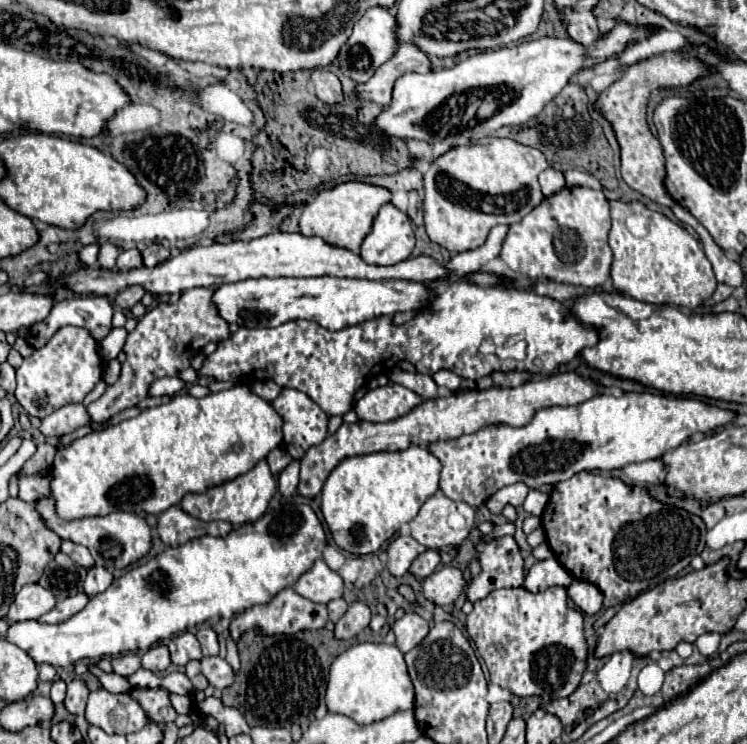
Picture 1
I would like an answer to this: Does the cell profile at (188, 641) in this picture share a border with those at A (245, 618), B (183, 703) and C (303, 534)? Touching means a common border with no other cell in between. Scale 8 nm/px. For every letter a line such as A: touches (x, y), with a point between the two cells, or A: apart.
A: apart
B: apart
C: touches (179, 633)

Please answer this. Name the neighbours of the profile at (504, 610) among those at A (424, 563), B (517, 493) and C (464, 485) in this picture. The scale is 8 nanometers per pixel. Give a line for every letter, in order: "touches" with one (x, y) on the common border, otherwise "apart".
A: apart
B: apart
C: apart

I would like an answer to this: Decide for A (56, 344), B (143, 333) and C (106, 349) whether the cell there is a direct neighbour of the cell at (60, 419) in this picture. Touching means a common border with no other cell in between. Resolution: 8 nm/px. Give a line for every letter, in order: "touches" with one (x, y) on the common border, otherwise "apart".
A: touches (61, 406)
B: touches (88, 414)
C: apart

